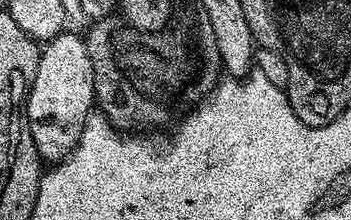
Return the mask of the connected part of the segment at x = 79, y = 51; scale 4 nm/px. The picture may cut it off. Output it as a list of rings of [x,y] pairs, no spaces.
[[[62,32],[40,47],[39,64],[25,99],[25,115],[42,163],[61,162],[77,146],[85,121],[95,106],[93,69],[84,37]]]

